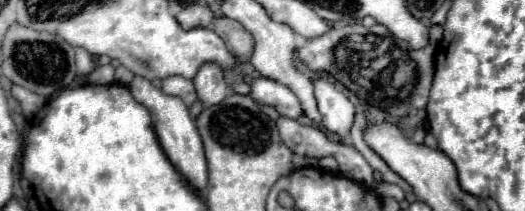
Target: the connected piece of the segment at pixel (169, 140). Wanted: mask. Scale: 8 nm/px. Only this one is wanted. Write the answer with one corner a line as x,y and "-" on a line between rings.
135,76
135,80
129,84
129,90
131,90
133,98
137,98
137,102
147,106
149,112
153,114
153,126
157,130
157,138
159,138
165,154
177,168
177,172
185,178
185,182
189,186
193,186
197,192
203,192
207,186
207,162
205,162
205,152
201,146
201,136
197,134
195,120
189,116
187,106
181,102
181,98
163,94
159,88
149,84
147,78
141,78
141,76

